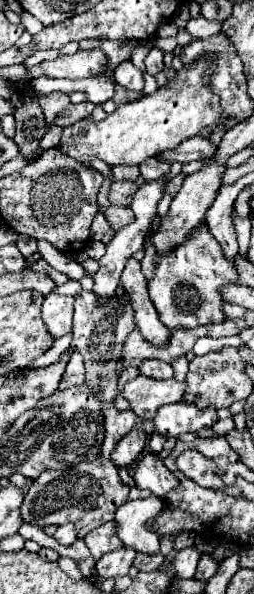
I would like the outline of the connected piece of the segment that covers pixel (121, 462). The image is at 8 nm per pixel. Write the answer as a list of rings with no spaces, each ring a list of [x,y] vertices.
[[[137,418],[137,424],[133,426],[133,430],[131,430],[131,432],[117,444],[117,448],[113,450],[111,458],[113,458],[113,462],[115,462],[117,466],[127,468],[127,466],[133,464],[135,458],[143,452],[143,446],[145,446],[145,442],[147,442],[147,434],[145,434],[145,430],[143,430],[143,422],[145,422],[145,420]]]

